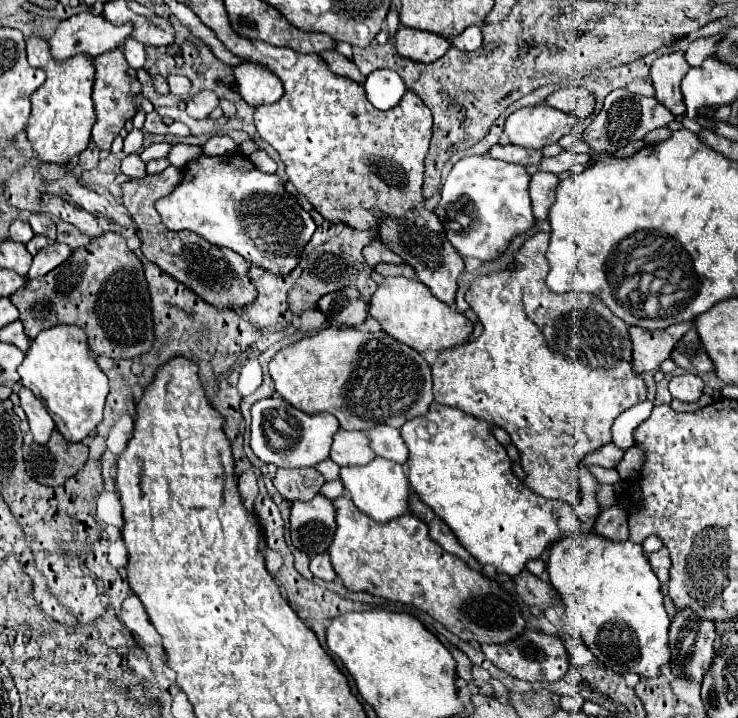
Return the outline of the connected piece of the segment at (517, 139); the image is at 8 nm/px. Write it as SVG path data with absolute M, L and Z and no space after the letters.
M540 104L512 112L506 120L504 132L516 146L542 149L548 144L556 144L576 124L578 124L576 116Z

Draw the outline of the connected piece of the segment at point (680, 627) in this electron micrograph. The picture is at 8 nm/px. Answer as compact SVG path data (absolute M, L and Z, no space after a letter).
M690 608L676 610L670 624L672 672L690 674L696 682L702 682L714 658L714 638L716 628L712 620L700 620Z

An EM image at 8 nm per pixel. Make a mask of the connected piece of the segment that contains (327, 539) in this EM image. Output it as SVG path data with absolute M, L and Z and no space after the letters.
M318 494L310 502L294 502L290 512L290 538L292 544L316 556L328 550L336 532L336 510L330 498Z

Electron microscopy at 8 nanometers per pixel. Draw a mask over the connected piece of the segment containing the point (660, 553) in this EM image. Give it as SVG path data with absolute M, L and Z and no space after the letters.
M662 548L662 550L656 550L652 554L648 554L648 560L650 560L650 566L654 570L658 580L664 584L668 582L668 570L670 570L670 558L668 558L668 552Z

